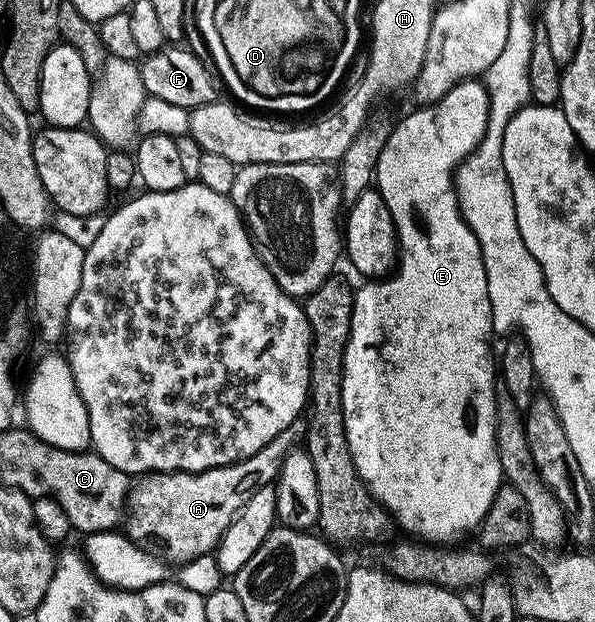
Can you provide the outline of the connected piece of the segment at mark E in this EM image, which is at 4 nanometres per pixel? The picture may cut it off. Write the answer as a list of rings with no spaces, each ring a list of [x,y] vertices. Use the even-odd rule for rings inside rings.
[[[471,79],[468,81],[462,81],[456,87],[452,87],[450,91],[438,101],[433,103],[423,104],[422,109],[418,109],[415,113],[410,113],[402,122],[395,124],[390,133],[390,137],[387,139],[386,146],[383,151],[380,152],[380,157],[376,172],[376,188],[378,194],[384,199],[384,203],[388,207],[388,211],[392,215],[392,223],[394,229],[398,232],[398,260],[396,262],[396,268],[393,270],[392,275],[387,275],[381,279],[370,279],[365,283],[366,285],[357,286],[354,289],[354,306],[352,307],[352,323],[350,324],[350,338],[346,344],[346,350],[344,351],[344,367],[342,368],[342,414],[344,415],[344,427],[346,428],[346,438],[348,439],[348,447],[350,448],[350,454],[352,459],[356,463],[356,471],[360,475],[360,479],[370,489],[372,496],[379,501],[379,503],[392,514],[395,522],[399,526],[402,525],[407,529],[407,534],[417,535],[423,542],[426,543],[450,543],[457,533],[466,533],[471,528],[472,531],[477,530],[482,520],[485,517],[485,513],[489,511],[489,507],[492,506],[493,497],[497,491],[504,484],[504,478],[502,476],[502,468],[500,467],[500,459],[498,458],[498,452],[496,451],[496,391],[494,390],[494,382],[496,380],[496,361],[490,358],[490,336],[496,332],[496,326],[492,319],[492,307],[490,306],[490,288],[488,287],[488,275],[484,271],[484,255],[482,254],[482,248],[480,243],[476,239],[476,235],[468,227],[468,223],[462,218],[462,211],[458,207],[458,190],[456,188],[456,170],[466,157],[470,153],[474,152],[474,148],[482,142],[482,136],[486,134],[486,124],[488,123],[488,115],[490,114],[490,94],[487,93],[485,84],[481,80]]]

